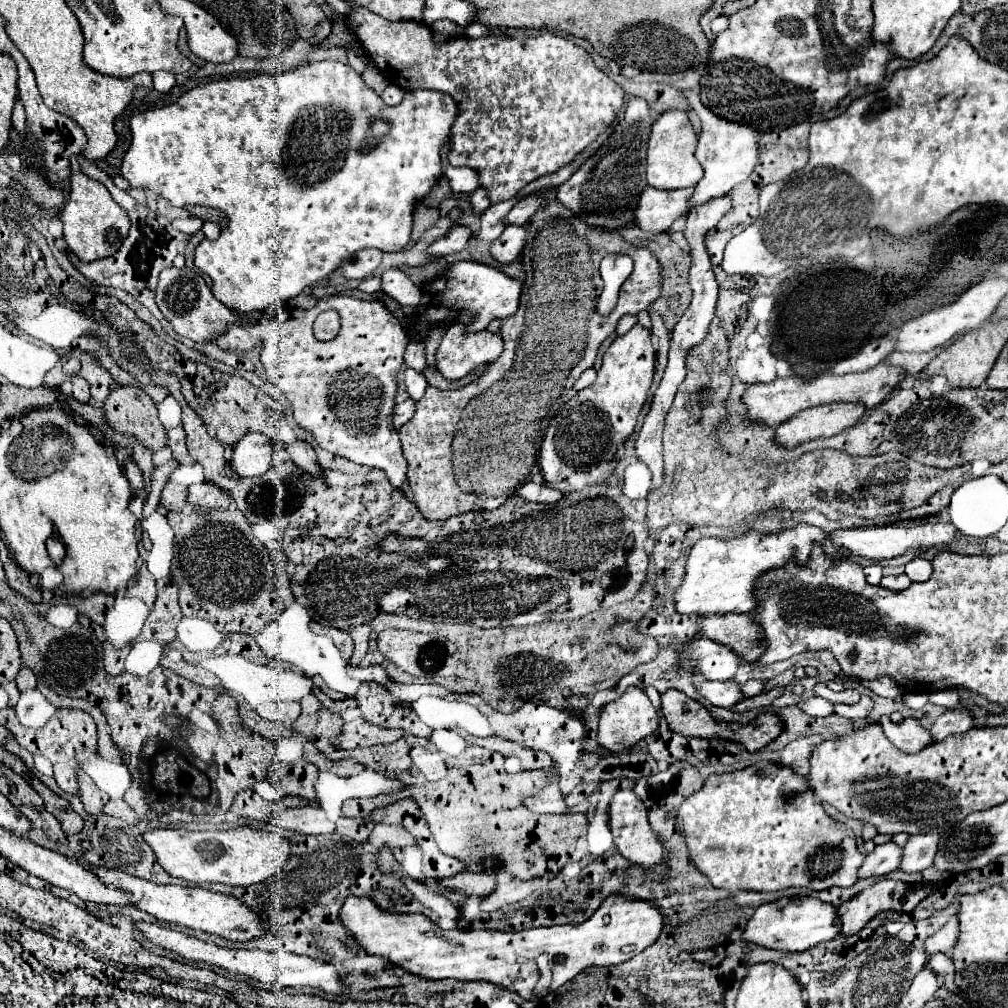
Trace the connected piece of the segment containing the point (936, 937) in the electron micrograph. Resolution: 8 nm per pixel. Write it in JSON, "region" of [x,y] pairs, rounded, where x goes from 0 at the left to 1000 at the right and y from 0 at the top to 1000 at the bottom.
{"region":[[[948,908],[940,912],[940,916],[929,924],[927,928],[923,928],[917,936],[917,943],[919,947],[927,947],[927,945],[942,945],[942,941],[946,939],[950,932],[950,912]]]}

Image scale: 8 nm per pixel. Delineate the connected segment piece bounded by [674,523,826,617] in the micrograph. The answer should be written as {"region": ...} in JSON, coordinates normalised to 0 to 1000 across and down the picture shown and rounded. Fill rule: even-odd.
{"region":[[[794,519],[786,525],[770,529],[752,529],[750,525],[740,527],[736,533],[726,533],[720,537],[702,533],[692,537],[687,543],[687,549],[681,559],[681,568],[677,580],[669,588],[669,600],[673,608],[690,608],[698,610],[722,610],[722,608],[742,608],[750,602],[748,596],[748,578],[754,568],[776,563],[782,557],[792,557],[800,561],[806,537],[819,541],[819,531],[812,523]]]}

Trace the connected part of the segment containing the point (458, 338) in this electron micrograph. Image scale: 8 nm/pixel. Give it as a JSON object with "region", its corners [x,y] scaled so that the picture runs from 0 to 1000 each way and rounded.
{"region":[[[448,322],[435,348],[433,358],[437,370],[446,376],[458,376],[472,364],[490,358],[498,350],[498,334],[486,328],[474,328],[470,332],[460,332],[458,322]]]}

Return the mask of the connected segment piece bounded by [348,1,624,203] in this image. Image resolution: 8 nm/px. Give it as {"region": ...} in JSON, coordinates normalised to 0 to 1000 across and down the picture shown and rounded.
{"region":[[[345,1],[347,9],[349,9],[349,15],[347,15],[347,25],[351,29],[351,33],[355,35],[357,43],[361,45],[361,49],[367,53],[369,61],[373,63],[373,66],[381,72],[383,78],[391,78],[393,84],[397,86],[403,86],[403,88],[435,88],[439,92],[444,92],[452,104],[454,104],[454,116],[446,128],[446,150],[444,150],[444,160],[450,162],[450,164],[462,164],[466,168],[470,168],[474,172],[474,182],[478,188],[484,189],[484,195],[486,195],[486,201],[494,201],[494,199],[502,199],[506,197],[518,188],[522,186],[526,181],[538,176],[539,174],[549,172],[556,168],[556,166],[565,163],[573,152],[585,144],[611,116],[611,112],[615,110],[617,102],[619,102],[619,90],[617,86],[601,72],[597,72],[587,57],[571,47],[567,41],[563,39],[558,39],[558,37],[552,37],[548,35],[546,31],[538,29],[534,33],[528,33],[528,35],[484,35],[484,37],[474,37],[474,39],[468,39],[468,37],[448,37],[444,41],[440,41],[438,45],[433,45],[431,43],[431,37],[427,33],[427,27],[421,25],[421,23],[415,23],[415,21],[385,21],[369,11],[363,11],[361,7],[351,7],[347,1]]]}

